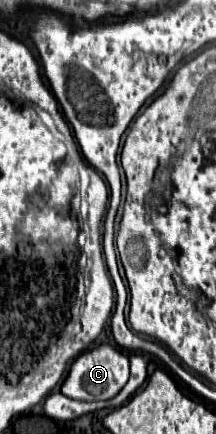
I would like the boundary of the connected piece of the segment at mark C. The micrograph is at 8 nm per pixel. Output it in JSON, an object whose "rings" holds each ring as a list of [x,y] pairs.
{"rings":[[[109,344],[95,346],[89,352],[83,352],[69,370],[69,376],[65,378],[61,392],[69,398],[81,400],[81,402],[97,402],[97,400],[111,400],[129,380],[129,356],[125,352],[119,352],[117,348]]]}

